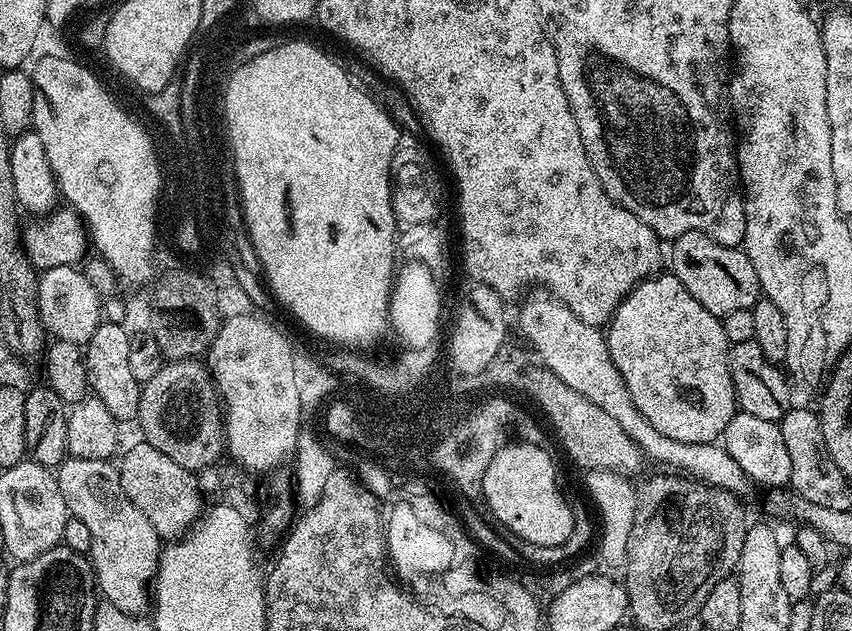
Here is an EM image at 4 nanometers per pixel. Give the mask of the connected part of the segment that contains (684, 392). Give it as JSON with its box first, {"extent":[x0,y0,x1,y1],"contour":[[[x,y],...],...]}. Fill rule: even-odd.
{"extent":[606,274,738,444],"contour":[[[657,274],[637,284],[617,306],[616,313],[606,325],[606,335],[610,358],[614,358],[618,374],[622,374],[626,390],[630,390],[630,398],[634,398],[634,406],[642,410],[646,422],[650,422],[654,430],[662,430],[666,438],[687,444],[711,444],[723,437],[730,418],[734,418],[738,411],[736,391],[728,369],[730,345],[721,317],[710,314],[710,310],[694,299],[676,276]]]}

